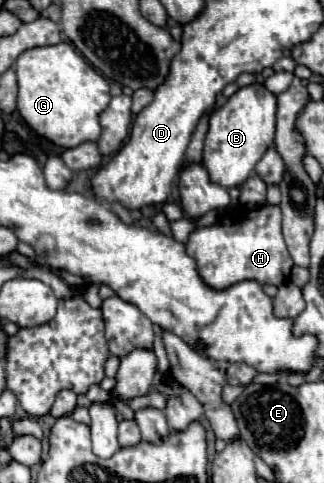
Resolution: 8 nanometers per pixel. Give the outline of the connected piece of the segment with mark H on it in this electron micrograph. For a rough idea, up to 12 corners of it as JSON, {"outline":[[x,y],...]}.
{"outline":[[279,206],[195,230],[187,254],[209,288],[281,286],[293,260]]}

